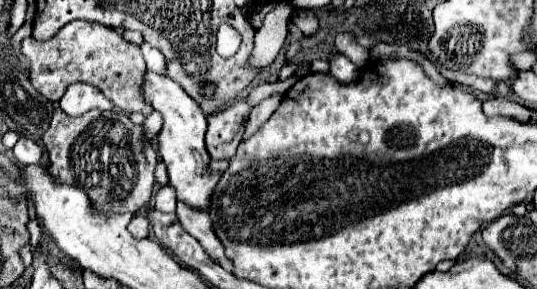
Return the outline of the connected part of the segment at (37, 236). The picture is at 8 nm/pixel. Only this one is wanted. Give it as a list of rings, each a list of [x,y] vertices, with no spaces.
[[[31,218],[27,222],[27,230],[29,230],[29,236],[31,236],[31,248],[35,248],[37,244],[41,244],[41,228],[39,228],[39,222],[35,218]]]

